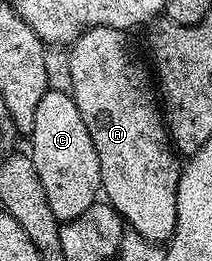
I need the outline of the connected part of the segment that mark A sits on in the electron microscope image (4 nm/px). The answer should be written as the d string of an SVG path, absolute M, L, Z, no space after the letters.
M92 27L90 31L85 31L68 48L69 60L71 61L71 85L73 100L79 109L79 117L83 117L83 125L87 125L87 133L91 133L91 141L95 145L95 153L99 153L99 169L101 170L101 191L104 198L110 203L122 219L136 234L142 235L145 239L150 239L152 243L164 244L173 238L173 230L177 224L177 186L183 167L179 160L178 152L175 150L169 132L165 130L165 120L163 112L159 106L158 96L155 94L155 83L151 78L150 68L143 60L137 56L137 51L133 48L133 43L129 40L130 36L126 32L115 29L114 27Z

